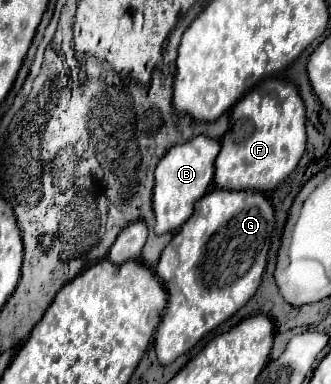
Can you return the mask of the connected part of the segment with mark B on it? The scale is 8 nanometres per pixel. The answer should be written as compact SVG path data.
M197 135L183 145L175 145L169 153L163 155L155 169L155 189L153 189L153 213L155 213L155 233L175 233L193 213L195 201L199 201L211 181L213 181L213 161L219 155L219 141L205 135Z

